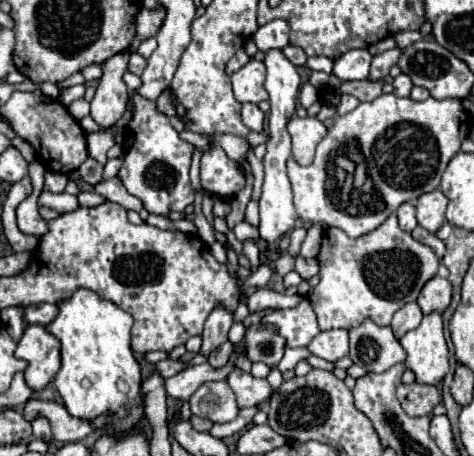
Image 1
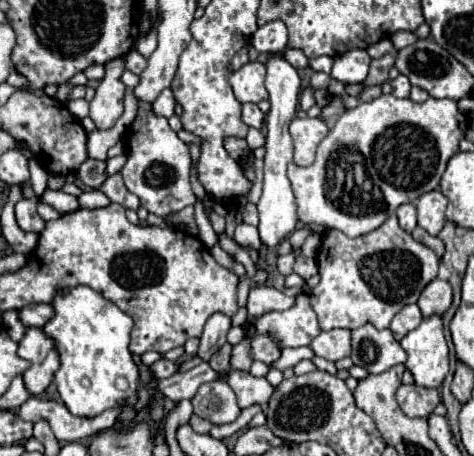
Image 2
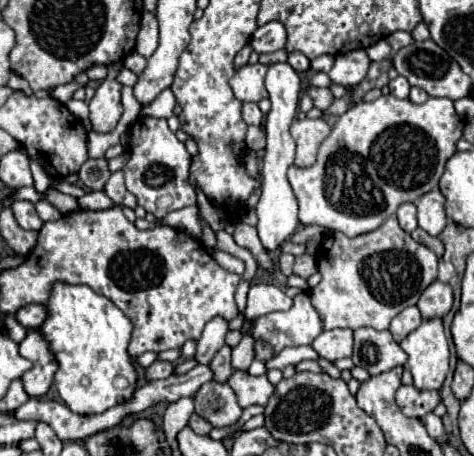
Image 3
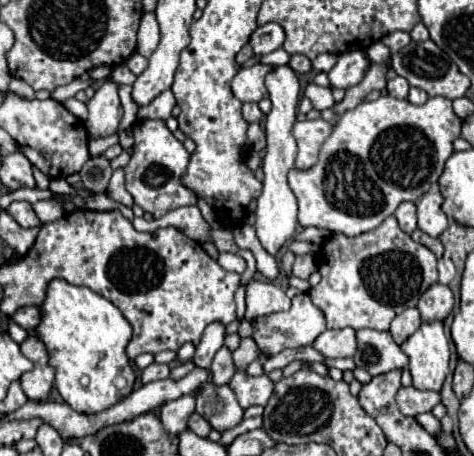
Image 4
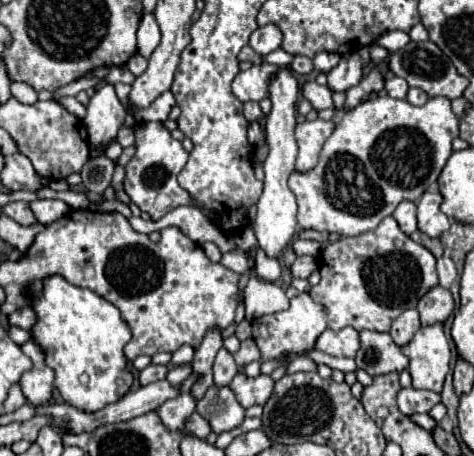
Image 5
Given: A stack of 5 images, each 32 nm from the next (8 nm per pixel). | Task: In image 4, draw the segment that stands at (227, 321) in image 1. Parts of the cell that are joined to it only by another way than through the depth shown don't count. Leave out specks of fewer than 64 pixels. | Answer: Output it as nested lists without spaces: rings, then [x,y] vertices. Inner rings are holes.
[[[212,322],[206,326],[200,344],[196,346],[196,354],[192,358],[196,366],[210,368],[214,354],[224,346],[224,334],[226,334],[226,326],[222,322]]]

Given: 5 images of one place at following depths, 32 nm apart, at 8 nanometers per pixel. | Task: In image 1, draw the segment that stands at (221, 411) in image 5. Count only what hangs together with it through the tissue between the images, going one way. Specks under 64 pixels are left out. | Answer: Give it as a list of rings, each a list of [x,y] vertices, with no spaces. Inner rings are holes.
[[[226,380],[206,382],[190,396],[190,410],[194,416],[208,418],[212,422],[230,422],[238,414],[236,398]]]

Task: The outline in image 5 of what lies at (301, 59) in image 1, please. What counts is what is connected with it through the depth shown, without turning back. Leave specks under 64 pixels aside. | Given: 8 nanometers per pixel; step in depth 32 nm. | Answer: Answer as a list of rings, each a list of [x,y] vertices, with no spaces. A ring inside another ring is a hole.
[[[294,56],[294,60],[292,60],[290,68],[292,68],[294,72],[298,72],[298,74],[310,74],[310,72],[314,70],[312,60],[310,60],[310,58],[306,58],[306,56]]]

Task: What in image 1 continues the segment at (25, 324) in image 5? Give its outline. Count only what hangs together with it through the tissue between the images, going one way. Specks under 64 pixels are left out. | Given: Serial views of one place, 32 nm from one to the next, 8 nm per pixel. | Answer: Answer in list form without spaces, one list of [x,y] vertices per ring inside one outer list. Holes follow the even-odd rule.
[[[42,302],[42,304],[32,304],[24,310],[24,320],[28,324],[50,324],[54,318],[58,316],[58,306],[56,304],[48,304],[48,302]]]

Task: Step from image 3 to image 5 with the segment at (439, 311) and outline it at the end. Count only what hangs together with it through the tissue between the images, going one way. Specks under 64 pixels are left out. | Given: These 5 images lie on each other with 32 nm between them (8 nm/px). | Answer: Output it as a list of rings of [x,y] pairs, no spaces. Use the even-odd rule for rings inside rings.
[[[434,286],[428,290],[420,302],[418,302],[418,312],[422,324],[434,324],[434,322],[444,322],[454,310],[454,298],[448,288]]]

